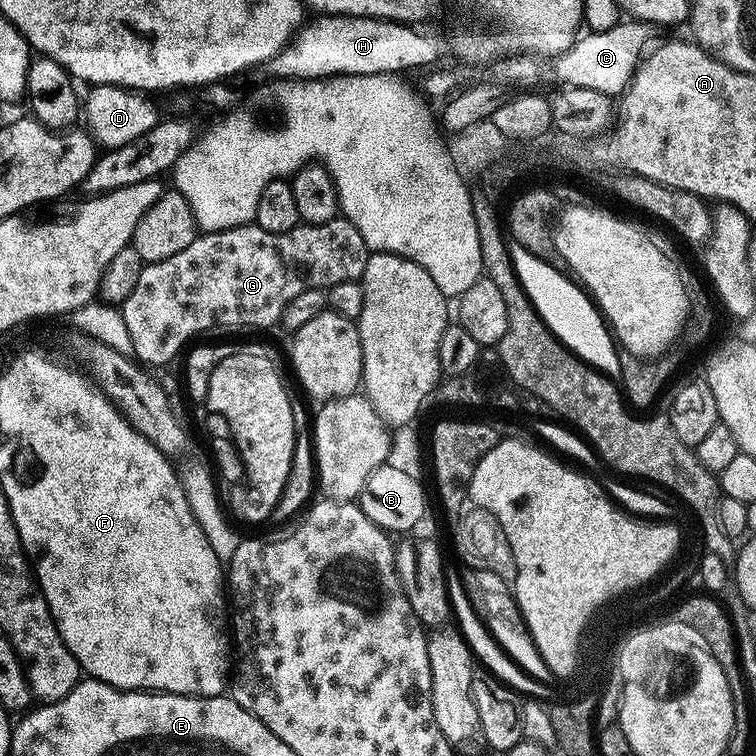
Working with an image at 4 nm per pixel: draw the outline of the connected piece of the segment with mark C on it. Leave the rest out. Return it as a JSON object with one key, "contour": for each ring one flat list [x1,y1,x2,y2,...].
{"contour":[[622,20,608,31,587,33,579,37,575,44,566,52,559,53,553,59,555,61,552,64,552,72,559,81,559,85,571,88,598,90,599,93,606,93,609,96,621,95,624,89,628,87,628,83,635,72,636,65,639,63,648,32,650,32,649,25,643,21]]}

